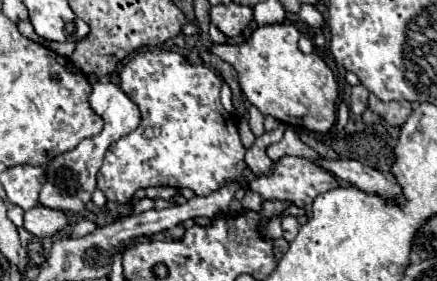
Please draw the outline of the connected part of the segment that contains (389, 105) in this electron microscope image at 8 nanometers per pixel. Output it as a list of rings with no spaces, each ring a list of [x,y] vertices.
[[[370,94],[370,110],[382,116],[390,126],[402,126],[412,112],[410,102],[382,102],[374,94]]]

